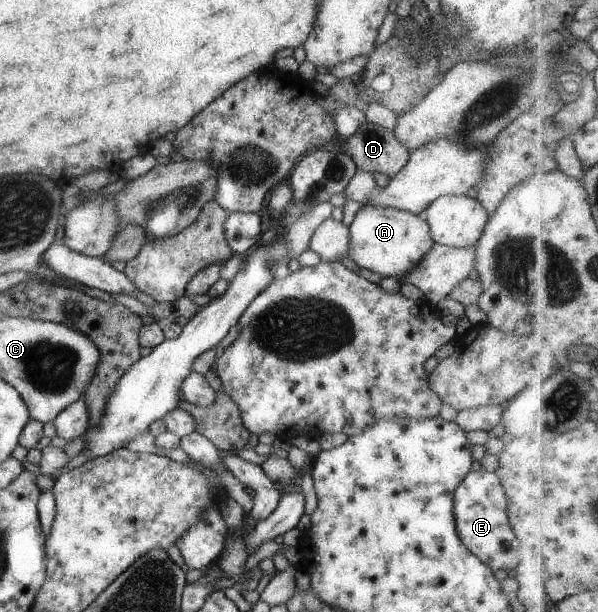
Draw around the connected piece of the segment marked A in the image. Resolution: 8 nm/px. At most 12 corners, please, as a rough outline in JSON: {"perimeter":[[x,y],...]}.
{"perimeter":[[361,204],[348,257],[396,279],[434,242],[419,214]]}

